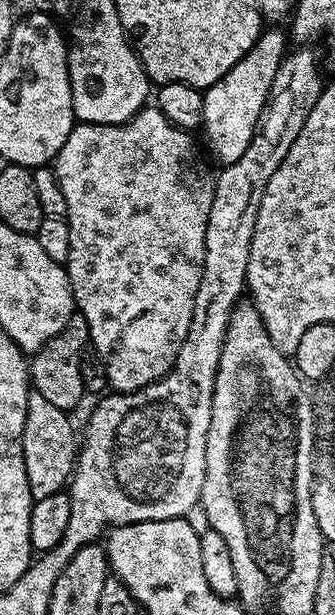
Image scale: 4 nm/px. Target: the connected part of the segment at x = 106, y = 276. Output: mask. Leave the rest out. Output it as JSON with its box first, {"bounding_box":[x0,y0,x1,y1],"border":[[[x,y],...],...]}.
{"bounding_box":[52,104,215,394],"border":[[[149,104],[131,120],[118,126],[104,126],[90,122],[74,125],[73,131],[67,136],[66,143],[60,148],[52,163],[53,171],[57,173],[59,180],[59,188],[63,188],[63,196],[67,200],[65,217],[68,218],[71,228],[71,256],[67,269],[73,304],[76,313],[81,314],[83,320],[87,320],[89,341],[92,349],[96,350],[107,368],[109,386],[123,394],[129,394],[132,390],[138,390],[152,382],[159,382],[175,364],[179,356],[179,348],[183,348],[183,340],[187,340],[187,332],[191,328],[191,316],[195,312],[195,296],[199,292],[199,280],[203,276],[205,267],[207,216],[211,216],[211,200],[215,185],[214,171],[209,171],[210,163],[199,142],[197,147],[193,137],[190,131],[181,130],[175,124],[171,124],[171,120],[167,120],[167,116],[163,116],[163,112],[157,109],[156,105]]]}

